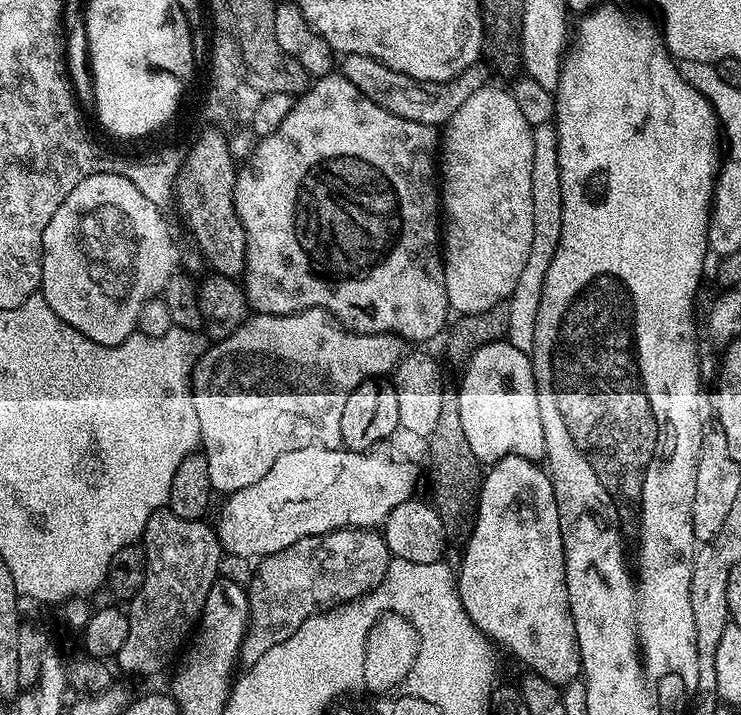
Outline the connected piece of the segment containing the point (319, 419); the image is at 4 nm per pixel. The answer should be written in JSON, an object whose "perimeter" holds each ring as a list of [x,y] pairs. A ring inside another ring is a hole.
{"perimeter":[[[305,308],[302,312],[290,312],[282,316],[252,314],[244,321],[241,328],[234,330],[226,339],[215,341],[200,355],[200,359],[197,360],[191,374],[194,385],[192,394],[194,410],[198,410],[198,422],[200,423],[202,455],[210,466],[210,482],[213,489],[217,493],[231,494],[246,486],[254,486],[254,482],[258,482],[258,478],[262,478],[262,474],[266,474],[266,470],[270,470],[270,466],[274,466],[274,462],[278,462],[278,458],[282,454],[286,454],[295,448],[305,448],[306,446],[341,447],[342,409],[346,406],[346,398],[350,398],[353,390],[364,380],[387,377],[400,362],[402,355],[400,344],[402,345],[401,337],[391,332],[349,330],[336,316],[324,311],[323,308]]]}

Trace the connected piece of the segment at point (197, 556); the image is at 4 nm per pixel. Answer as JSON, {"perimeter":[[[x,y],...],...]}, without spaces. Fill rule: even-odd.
{"perimeter":[[[170,510],[158,511],[148,519],[142,547],[148,559],[146,578],[127,605],[130,634],[126,634],[126,642],[114,660],[124,672],[152,676],[171,662],[176,651],[181,651],[184,636],[189,635],[199,621],[211,586],[221,575],[222,549],[220,537],[211,523],[178,518],[178,514]]]}

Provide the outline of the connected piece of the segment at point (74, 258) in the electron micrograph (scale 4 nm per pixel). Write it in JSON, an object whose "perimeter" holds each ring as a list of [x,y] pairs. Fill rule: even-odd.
{"perimeter":[[[99,172],[85,176],[74,190],[70,190],[66,202],[58,206],[50,226],[46,226],[42,238],[42,274],[39,291],[44,300],[74,330],[86,334],[99,344],[114,346],[137,331],[138,313],[146,302],[157,299],[163,293],[166,282],[176,275],[176,240],[164,221],[165,213],[154,202],[142,195],[125,176]]]}

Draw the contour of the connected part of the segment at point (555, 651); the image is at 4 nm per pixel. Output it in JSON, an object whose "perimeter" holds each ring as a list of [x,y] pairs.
{"perimeter":[[[513,454],[511,456],[501,456],[495,464],[491,465],[483,473],[480,491],[478,493],[478,503],[474,523],[466,537],[468,545],[464,548],[464,557],[460,560],[460,573],[457,571],[454,576],[454,586],[462,598],[462,606],[466,614],[470,614],[470,622],[474,622],[476,629],[482,633],[490,634],[491,639],[497,645],[505,644],[518,659],[525,665],[525,669],[537,672],[542,678],[546,678],[550,683],[557,686],[565,686],[572,679],[581,675],[580,647],[576,641],[576,631],[574,630],[574,618],[570,610],[568,601],[568,587],[566,586],[566,566],[564,565],[564,543],[562,542],[562,530],[560,529],[560,515],[558,506],[554,498],[552,489],[552,477],[548,475],[543,467],[535,464],[535,459],[524,454]]]}

